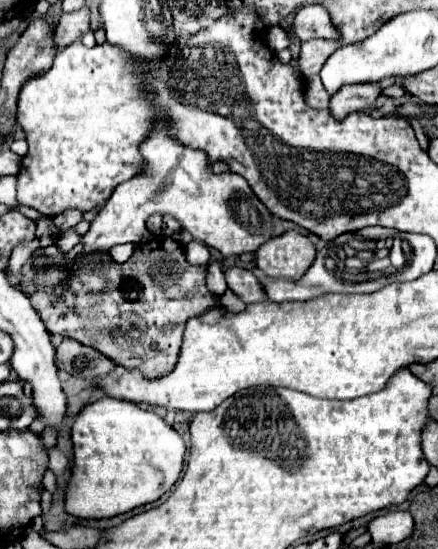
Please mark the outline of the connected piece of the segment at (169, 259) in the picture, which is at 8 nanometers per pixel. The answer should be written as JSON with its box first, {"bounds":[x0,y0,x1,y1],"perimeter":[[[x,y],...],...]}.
{"bounds":[21,236,219,378],"perimeter":[[[165,236],[139,244],[125,264],[113,262],[107,252],[95,252],[77,266],[75,276],[69,276],[69,266],[67,256],[57,246],[35,250],[23,266],[21,288],[31,294],[31,304],[39,312],[49,334],[61,334],[95,348],[125,370],[139,370],[145,374],[145,378],[161,378],[169,374],[181,350],[187,320],[205,314],[205,310],[211,310],[213,306],[219,306],[219,298],[209,292],[205,282],[207,266],[189,264],[185,260],[183,244]]]}

